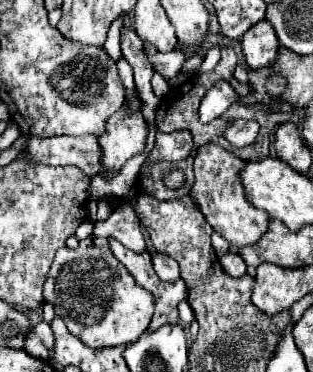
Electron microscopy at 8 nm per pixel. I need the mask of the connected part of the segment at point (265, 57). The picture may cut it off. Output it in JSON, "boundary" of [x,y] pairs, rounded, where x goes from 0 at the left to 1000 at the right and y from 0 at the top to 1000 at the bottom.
{"boundary":[[[821,59],[821,70],[770,97],[770,140],[789,177],[808,188],[872,172],[885,156],[885,129],[885,97],[872,91],[859,59]]]}

